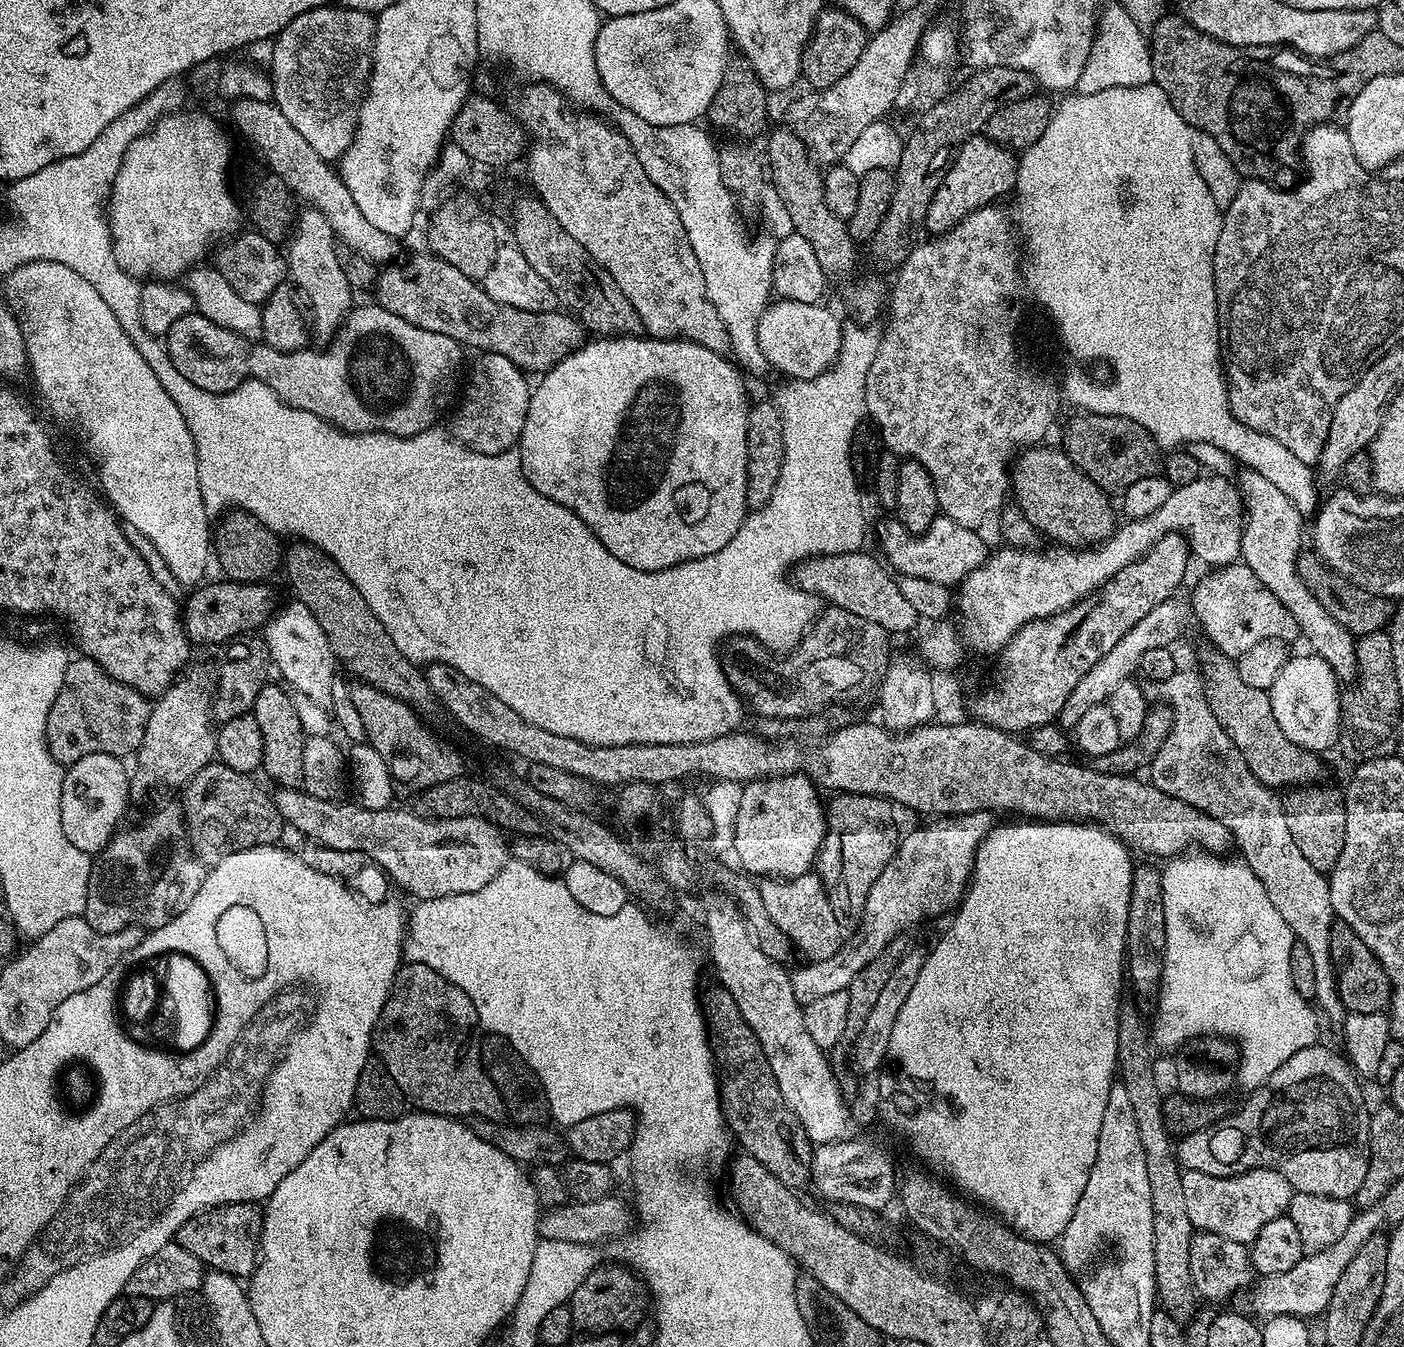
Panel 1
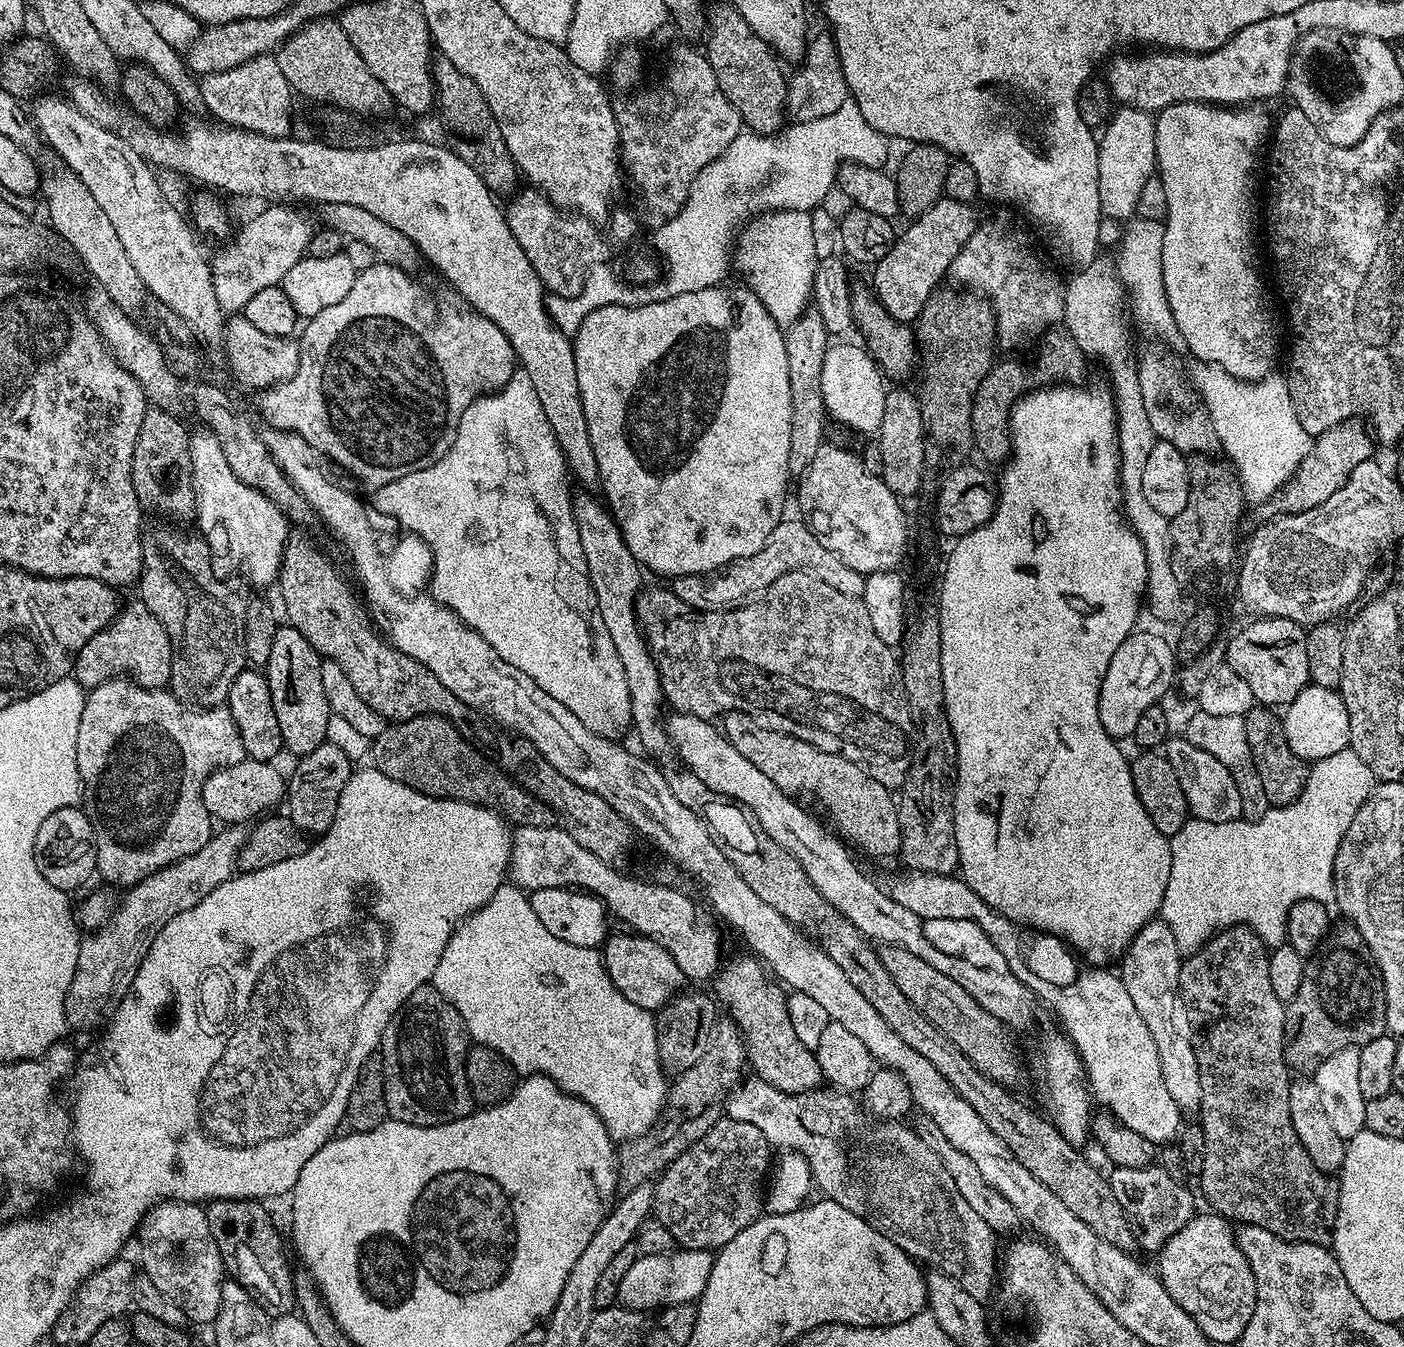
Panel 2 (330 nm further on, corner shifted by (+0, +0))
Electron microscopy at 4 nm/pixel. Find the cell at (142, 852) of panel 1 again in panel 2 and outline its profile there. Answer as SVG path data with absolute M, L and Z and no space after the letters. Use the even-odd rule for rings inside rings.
M117 678L102 682L85 695L82 706L82 722L78 722L78 774L81 782L82 807L88 813L96 835L96 872L103 883L108 886L131 886L142 882L150 874L202 850L206 842L214 835L214 821L206 810L202 800L204 780L217 768L225 768L228 764L237 764L246 759L242 746L242 734L238 734L238 726L234 726L234 718L227 707L197 708L185 704L183 700L173 696L171 691L162 688L143 688L131 678Z

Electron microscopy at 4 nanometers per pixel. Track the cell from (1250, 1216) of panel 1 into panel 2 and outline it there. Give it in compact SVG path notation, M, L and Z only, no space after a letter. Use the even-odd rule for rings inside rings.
M1157 918L1129 939L1128 948L1119 961L1118 975L1150 1029L1154 1046L1158 1046L1158 1062L1162 1065L1162 1078L1166 1081L1166 1090L1170 1090L1170 1098L1174 1098L1181 1110L1196 1110L1202 1098L1202 1082L1198 1078L1198 1057L1192 1045L1190 1018L1180 996L1181 963L1182 953L1178 942L1174 942L1174 934L1170 934L1170 926Z

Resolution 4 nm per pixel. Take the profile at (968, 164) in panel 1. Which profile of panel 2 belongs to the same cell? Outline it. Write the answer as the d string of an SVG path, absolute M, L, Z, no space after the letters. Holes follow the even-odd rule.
M941 198L897 235L892 249L871 269L870 284L876 299L895 320L915 321L932 293L941 287L940 279L949 275L954 258L958 258L970 234L974 234L978 223L974 209L972 204Z

